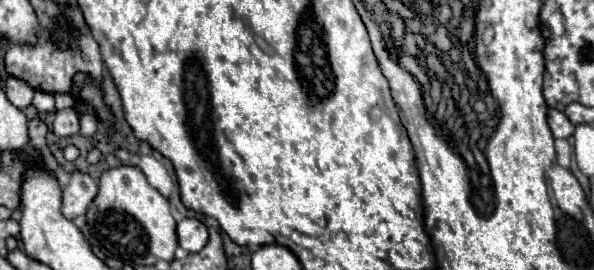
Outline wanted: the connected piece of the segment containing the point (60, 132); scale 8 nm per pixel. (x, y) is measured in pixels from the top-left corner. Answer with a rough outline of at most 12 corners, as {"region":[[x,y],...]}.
{"region":[[74,109],[56,113],[52,131],[58,137],[80,129]]}

